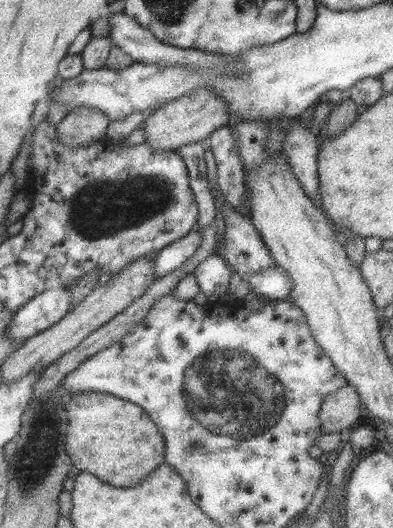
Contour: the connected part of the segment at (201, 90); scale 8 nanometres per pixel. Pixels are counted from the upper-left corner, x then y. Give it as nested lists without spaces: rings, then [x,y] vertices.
[[[195,87],[177,100],[167,102],[158,108],[153,115],[145,115],[139,127],[145,133],[149,147],[157,151],[176,151],[179,147],[191,142],[203,142],[219,127],[225,127],[229,122],[230,111],[226,108],[223,97],[213,91],[213,87]]]

